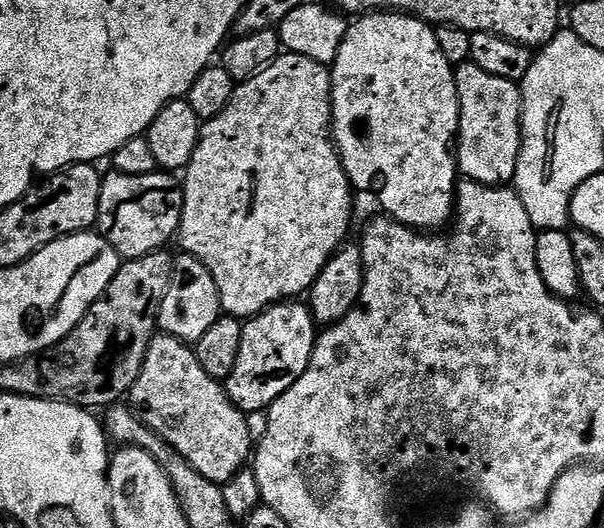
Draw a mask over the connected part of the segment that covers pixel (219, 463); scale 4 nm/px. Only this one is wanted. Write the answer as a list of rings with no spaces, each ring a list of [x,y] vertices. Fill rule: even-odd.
[[[158,333],[150,340],[142,368],[130,387],[128,403],[145,427],[149,427],[154,434],[162,438],[174,452],[184,457],[184,461],[188,461],[188,465],[192,465],[192,469],[196,469],[196,473],[200,473],[200,477],[208,481],[225,485],[247,466],[251,458],[252,439],[250,443],[247,416],[230,400],[225,386],[204,373],[204,365],[200,365],[197,350],[181,343],[176,337]]]

